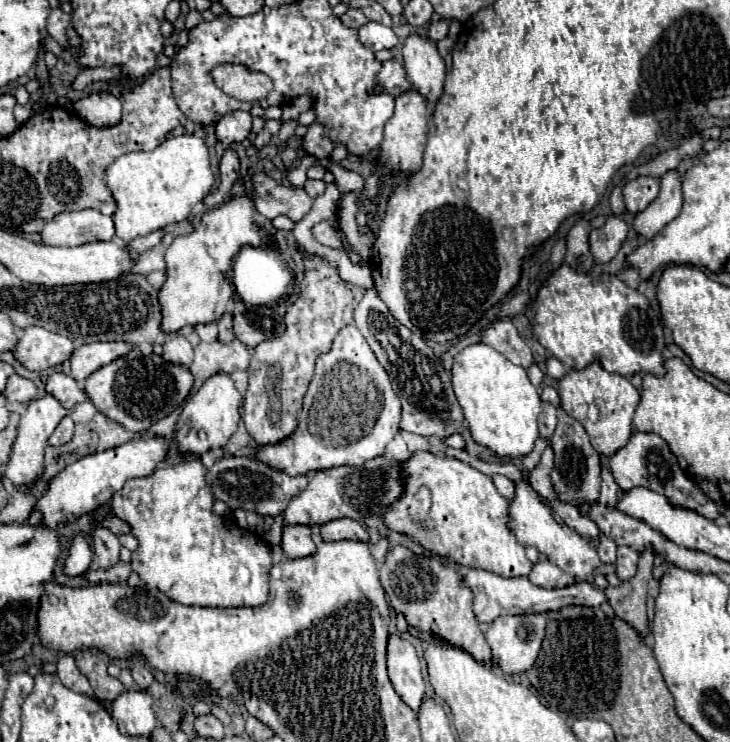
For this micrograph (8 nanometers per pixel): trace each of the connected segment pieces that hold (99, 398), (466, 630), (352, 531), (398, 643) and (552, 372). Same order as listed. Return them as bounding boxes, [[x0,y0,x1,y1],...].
[[84,348,194,432],[380,546,492,664],[322,518,370,542],[388,634,424,710],[546,358,566,380]]

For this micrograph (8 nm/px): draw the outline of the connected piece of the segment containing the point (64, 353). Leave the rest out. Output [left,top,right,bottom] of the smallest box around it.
[16,326,74,370]

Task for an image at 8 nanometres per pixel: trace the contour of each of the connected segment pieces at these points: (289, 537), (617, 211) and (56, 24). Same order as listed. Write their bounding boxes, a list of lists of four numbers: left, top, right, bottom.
[[282,526,316,558],[609,187,626,215],[48,10,70,48]]

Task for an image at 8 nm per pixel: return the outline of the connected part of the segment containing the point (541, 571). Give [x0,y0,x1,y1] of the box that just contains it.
[528,562,574,588]

